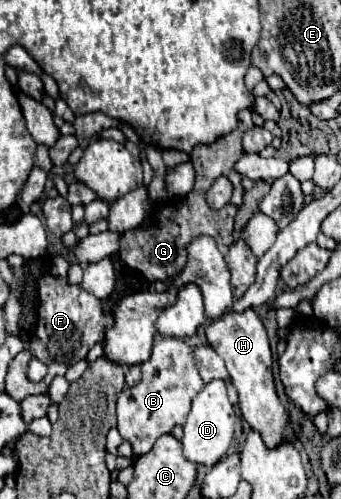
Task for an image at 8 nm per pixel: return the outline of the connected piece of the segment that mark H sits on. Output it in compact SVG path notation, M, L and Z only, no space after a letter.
M253 309L239 313L239 315L235 315L231 311L229 315L213 321L205 329L205 333L207 333L209 345L225 361L229 379L239 393L239 409L241 409L243 419L249 423L249 427L253 431L257 431L261 435L265 445L269 449L275 449L281 443L293 441L293 437L303 433L303 427L293 421L291 413L281 405L279 395L275 391L275 377L271 373L273 353L271 353L271 347L269 347L265 327L263 327L261 319L257 317L257 313Z

